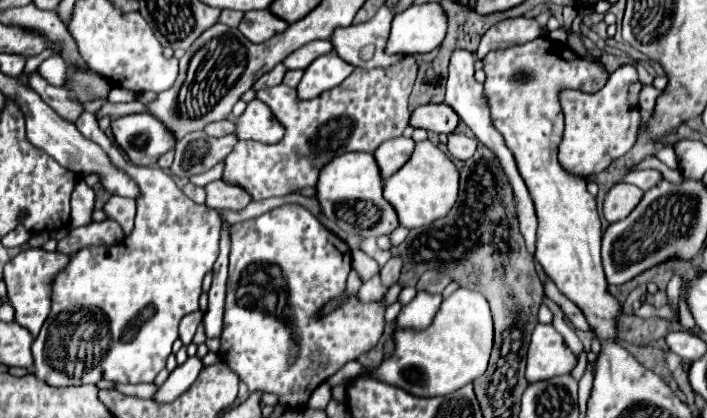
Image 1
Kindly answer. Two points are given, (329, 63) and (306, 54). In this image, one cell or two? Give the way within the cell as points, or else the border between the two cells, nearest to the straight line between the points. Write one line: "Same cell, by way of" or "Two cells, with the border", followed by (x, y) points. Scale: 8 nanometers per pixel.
Two cells, with the border (304, 71), (310, 64), (312, 64), (314, 60), (316, 60), (316, 58), (318, 58), (318, 56), (323, 56), (324, 54), (331, 52), (333, 49)

